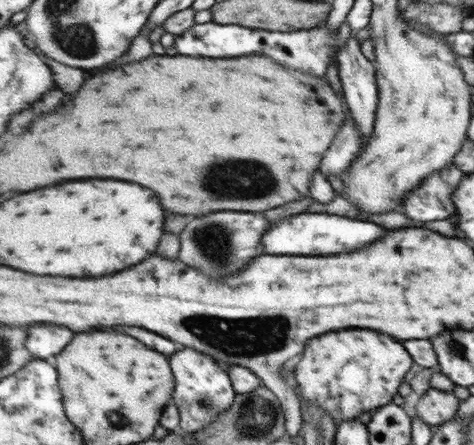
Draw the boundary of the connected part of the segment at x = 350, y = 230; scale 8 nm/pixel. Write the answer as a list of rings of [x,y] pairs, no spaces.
[[[302,213],[302,215],[296,215],[296,217],[290,217],[290,219],[286,219],[284,223],[280,223],[280,225],[276,225],[276,227],[272,227],[270,229],[270,235],[266,235],[266,251],[268,253],[272,253],[272,255],[286,255],[286,251],[290,251],[290,253],[304,253],[304,255],[332,255],[332,253],[352,253],[352,251],[358,251],[358,249],[364,249],[366,245],[370,245],[370,243],[374,243],[374,241],[378,241],[378,239],[382,239],[382,237],[386,237],[388,235],[388,229],[386,227],[380,227],[380,225],[376,225],[376,223],[370,223],[370,221],[360,221],[360,219],[350,217],[340,217],[340,215],[328,215],[327,213]]]

